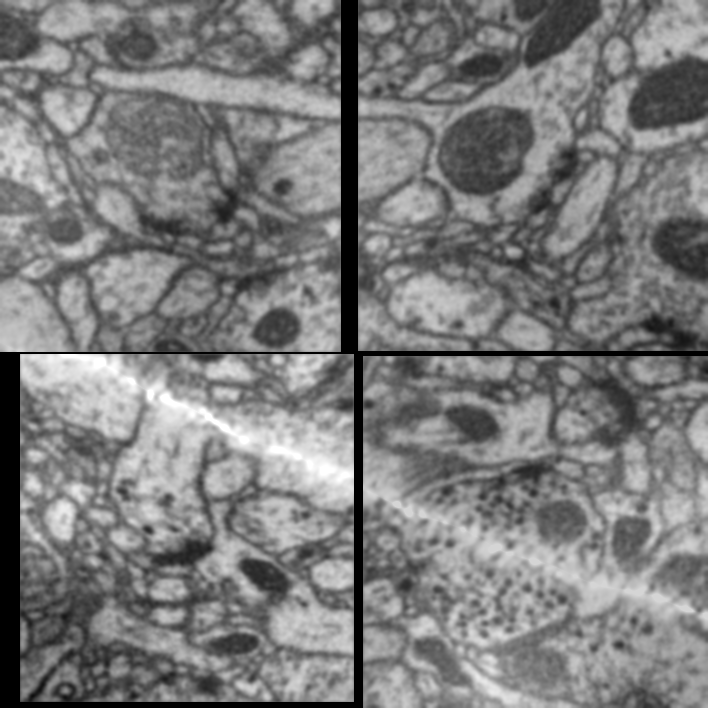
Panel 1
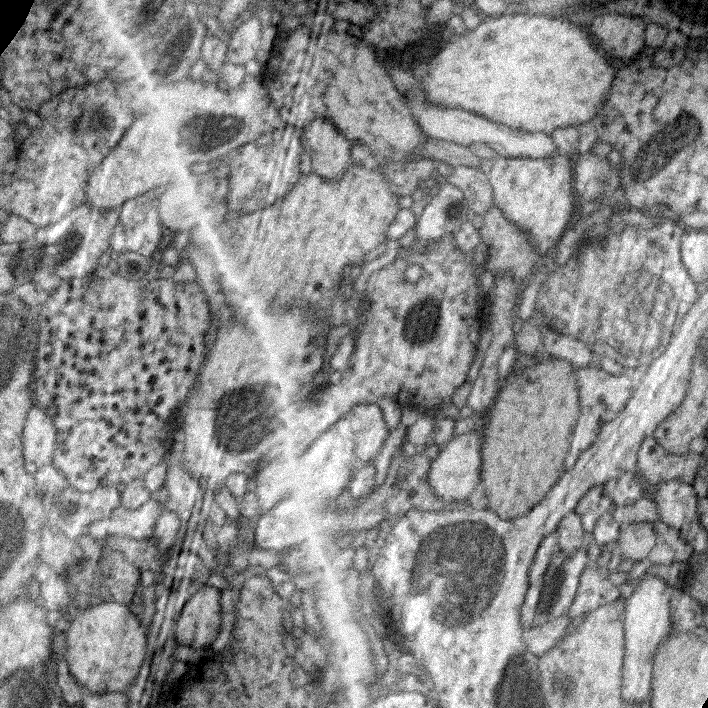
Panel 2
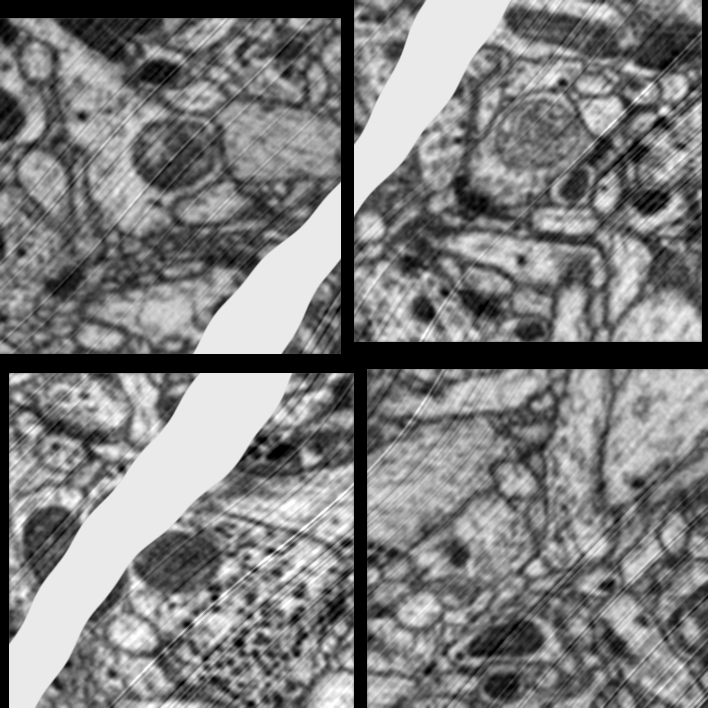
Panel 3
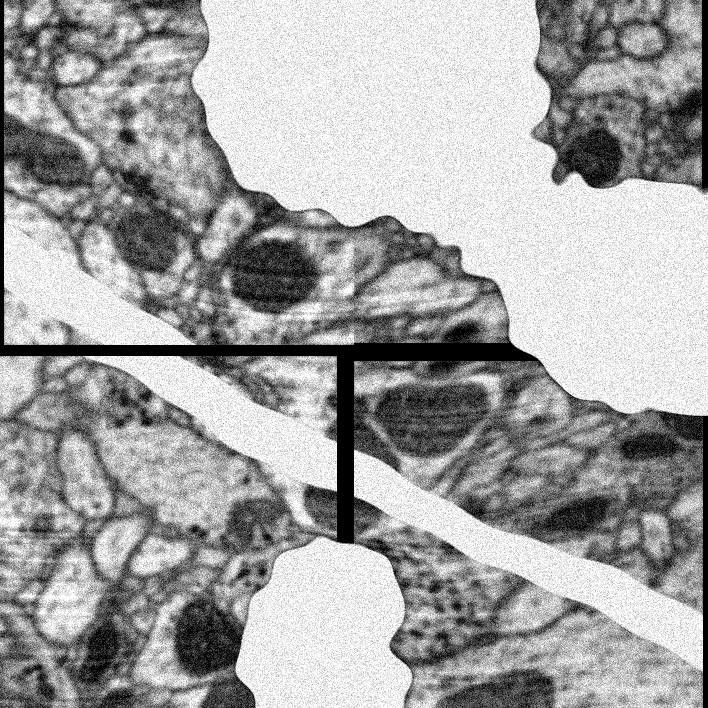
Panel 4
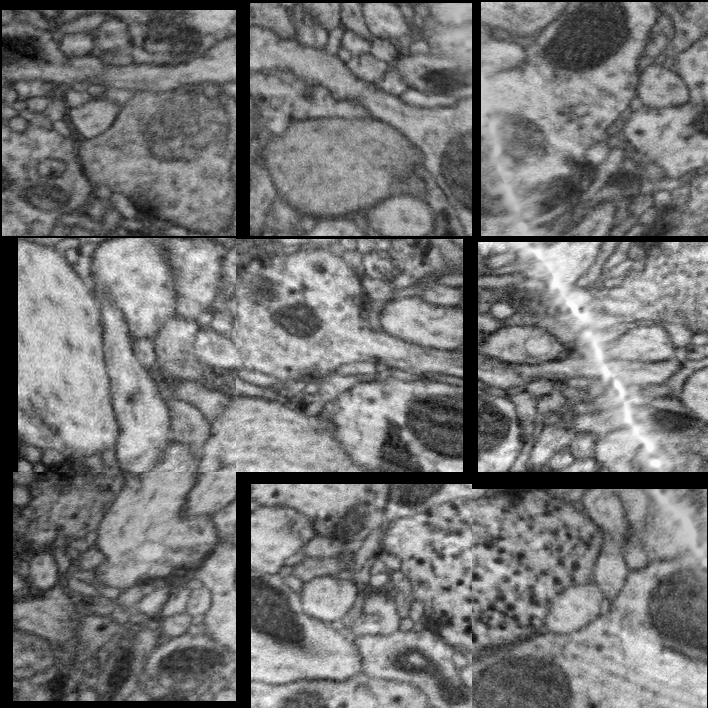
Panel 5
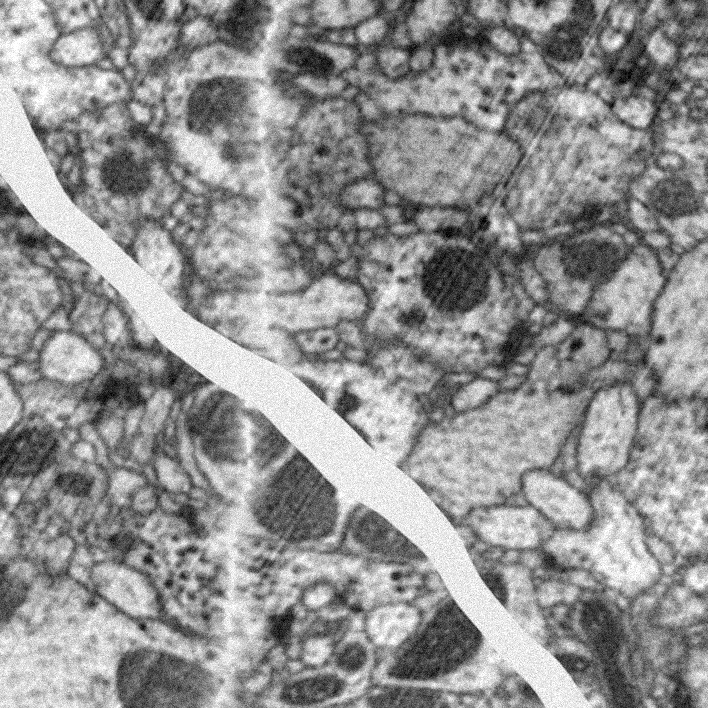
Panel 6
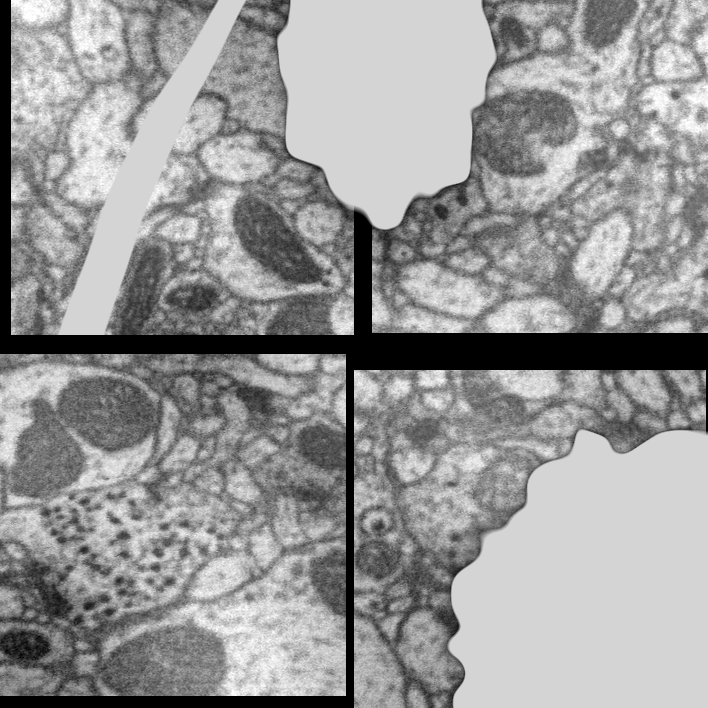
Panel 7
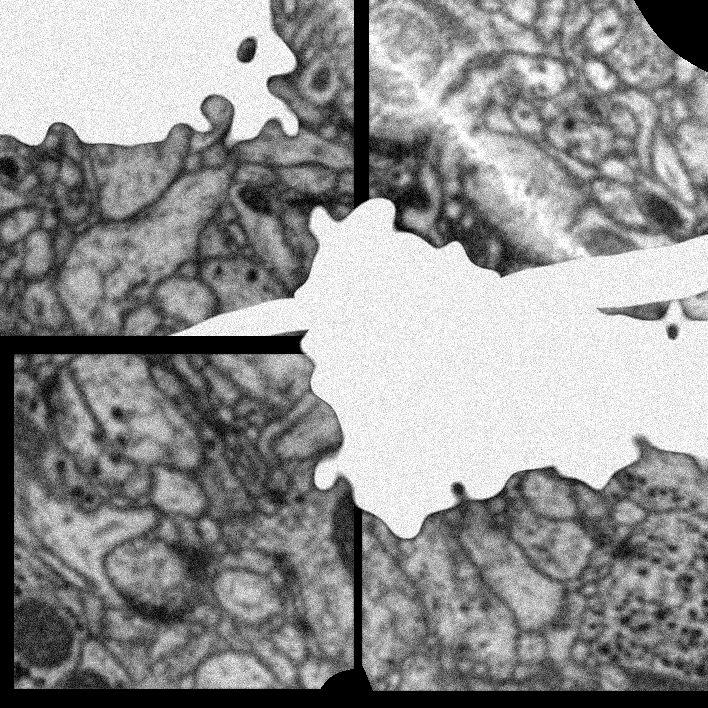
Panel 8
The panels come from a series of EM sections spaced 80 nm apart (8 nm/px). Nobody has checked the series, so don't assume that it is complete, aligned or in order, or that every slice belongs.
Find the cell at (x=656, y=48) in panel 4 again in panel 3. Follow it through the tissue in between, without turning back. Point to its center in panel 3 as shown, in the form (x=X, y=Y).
(x=37, y=60)

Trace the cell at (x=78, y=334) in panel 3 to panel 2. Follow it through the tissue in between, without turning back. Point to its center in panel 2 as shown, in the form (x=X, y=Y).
(x=287, y=525)

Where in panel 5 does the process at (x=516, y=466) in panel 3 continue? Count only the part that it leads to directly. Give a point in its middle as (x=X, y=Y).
(x=218, y=486)

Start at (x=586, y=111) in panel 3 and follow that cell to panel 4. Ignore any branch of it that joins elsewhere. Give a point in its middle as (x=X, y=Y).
(x=73, y=68)

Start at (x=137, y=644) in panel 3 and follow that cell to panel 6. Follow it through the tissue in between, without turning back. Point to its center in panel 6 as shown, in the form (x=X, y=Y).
(x=131, y=593)

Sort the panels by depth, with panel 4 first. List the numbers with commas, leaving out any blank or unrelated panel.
4, 6, 7, 5, 2, 1, 8, 3

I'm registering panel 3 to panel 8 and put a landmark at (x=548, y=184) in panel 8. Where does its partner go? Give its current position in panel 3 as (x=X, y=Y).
(x=274, y=125)

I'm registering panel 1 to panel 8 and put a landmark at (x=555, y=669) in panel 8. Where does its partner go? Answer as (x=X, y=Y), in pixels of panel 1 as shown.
(x=457, y=683)

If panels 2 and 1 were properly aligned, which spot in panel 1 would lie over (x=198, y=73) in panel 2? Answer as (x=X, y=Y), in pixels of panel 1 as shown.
(x=225, y=616)

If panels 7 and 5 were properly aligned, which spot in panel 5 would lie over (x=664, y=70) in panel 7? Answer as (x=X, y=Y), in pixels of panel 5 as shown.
(x=653, y=98)

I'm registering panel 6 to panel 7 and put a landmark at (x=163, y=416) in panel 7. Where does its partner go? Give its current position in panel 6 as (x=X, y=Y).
(x=184, y=427)

